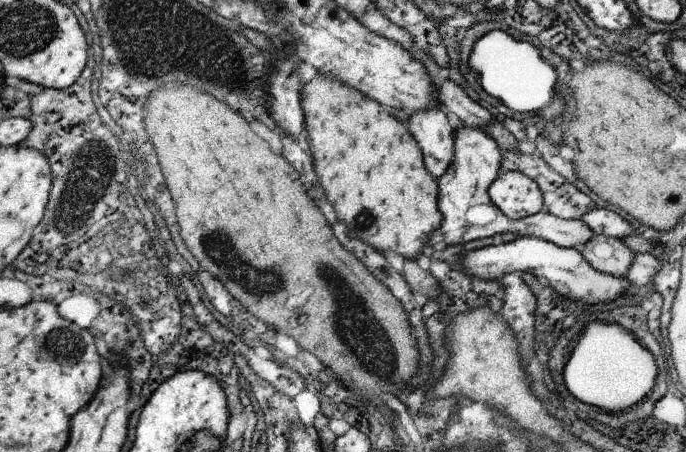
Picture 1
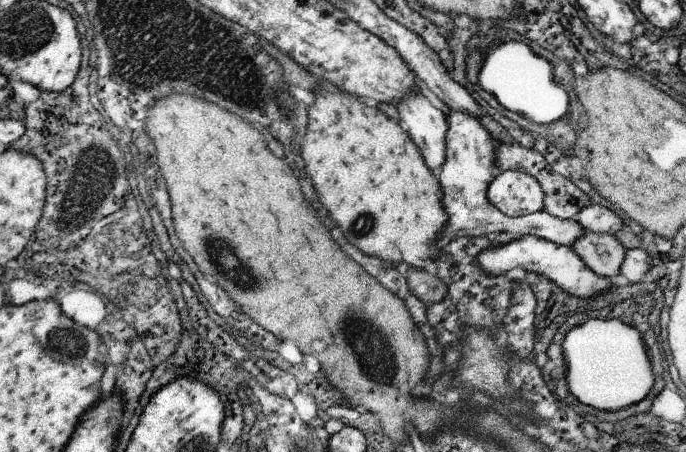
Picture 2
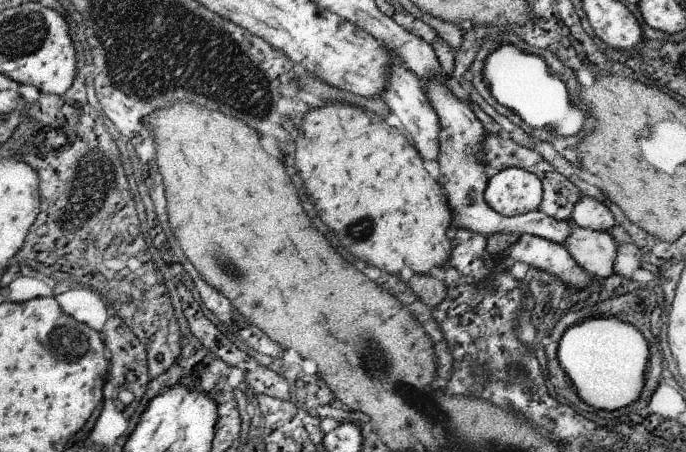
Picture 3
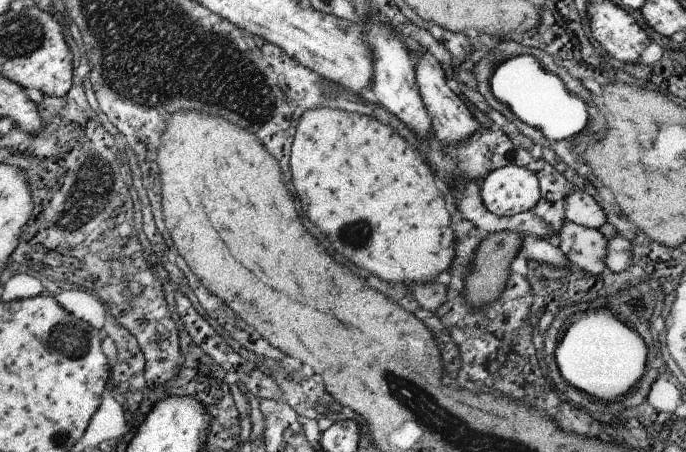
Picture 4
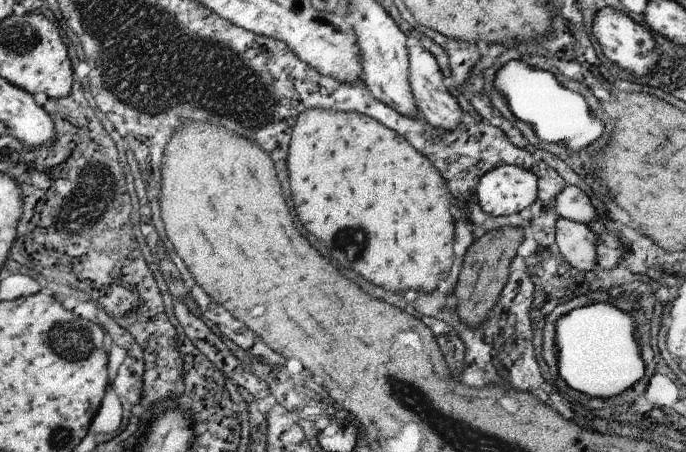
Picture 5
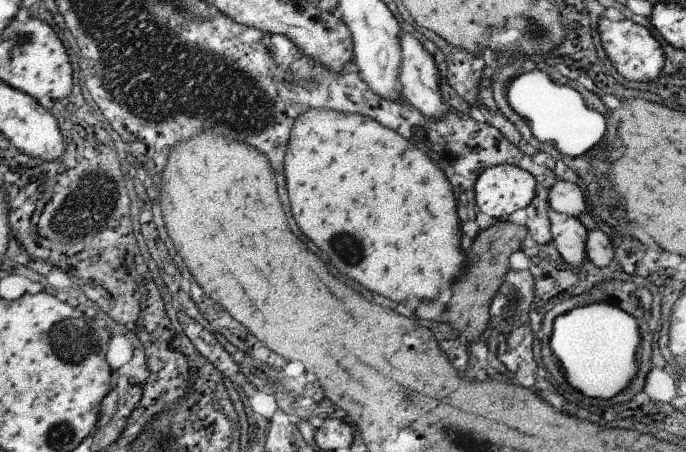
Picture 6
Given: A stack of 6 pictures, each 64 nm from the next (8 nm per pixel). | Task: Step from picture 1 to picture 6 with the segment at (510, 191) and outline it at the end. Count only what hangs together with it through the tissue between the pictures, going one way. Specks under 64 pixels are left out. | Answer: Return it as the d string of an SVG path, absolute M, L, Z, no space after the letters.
M495 166L495 168L487 168L477 178L477 182L475 182L475 204L489 218L501 220L501 218L507 218L515 210L527 208L527 204L531 204L533 190L535 190L535 178L527 170L523 170L519 166Z

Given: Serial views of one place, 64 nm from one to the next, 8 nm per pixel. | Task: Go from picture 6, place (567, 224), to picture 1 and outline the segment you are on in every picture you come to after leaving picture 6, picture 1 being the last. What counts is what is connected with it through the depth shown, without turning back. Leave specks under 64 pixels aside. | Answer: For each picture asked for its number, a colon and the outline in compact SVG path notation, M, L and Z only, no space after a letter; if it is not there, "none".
1: M591 236L581 248L581 256L593 270L615 278L623 278L633 260L633 252L623 240L605 236Z
2: M583 230L581 236L571 242L571 252L589 268L589 272L609 278L619 274L623 262L623 246L611 234L593 234Z
3: M571 226L569 236L561 242L573 262L593 278L609 278L613 272L617 244L607 232L593 232L587 228Z
4: M563 222L557 232L557 248L573 268L587 274L607 274L607 238L599 230L589 230Z
5: M557 216L555 248L571 268L591 270L595 266L595 244L595 232L587 226Z

